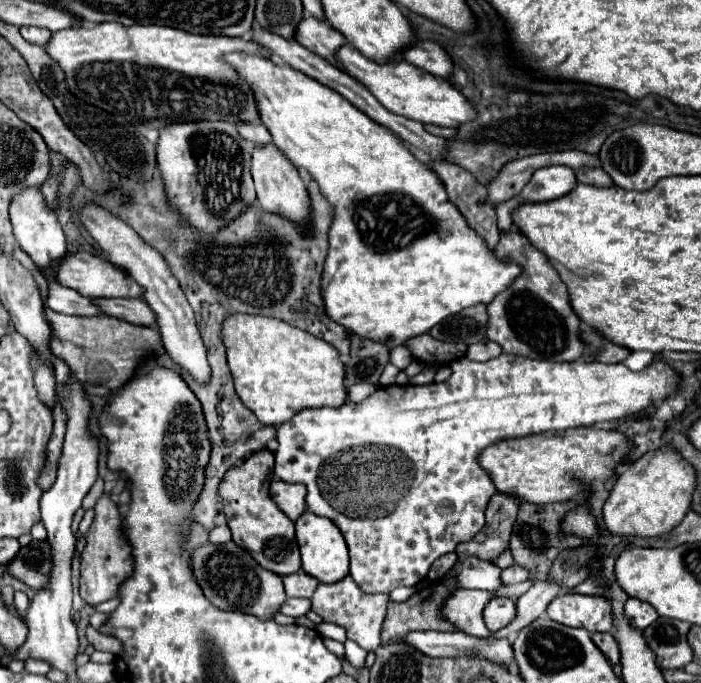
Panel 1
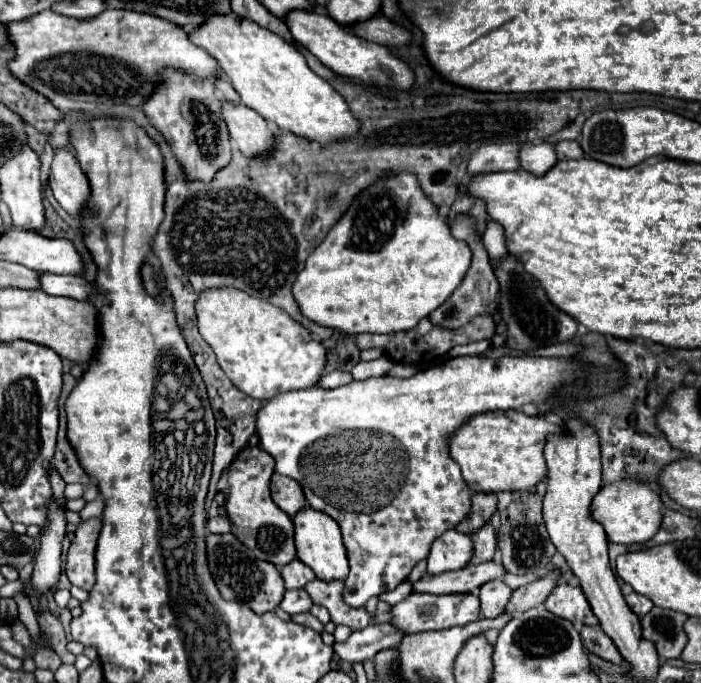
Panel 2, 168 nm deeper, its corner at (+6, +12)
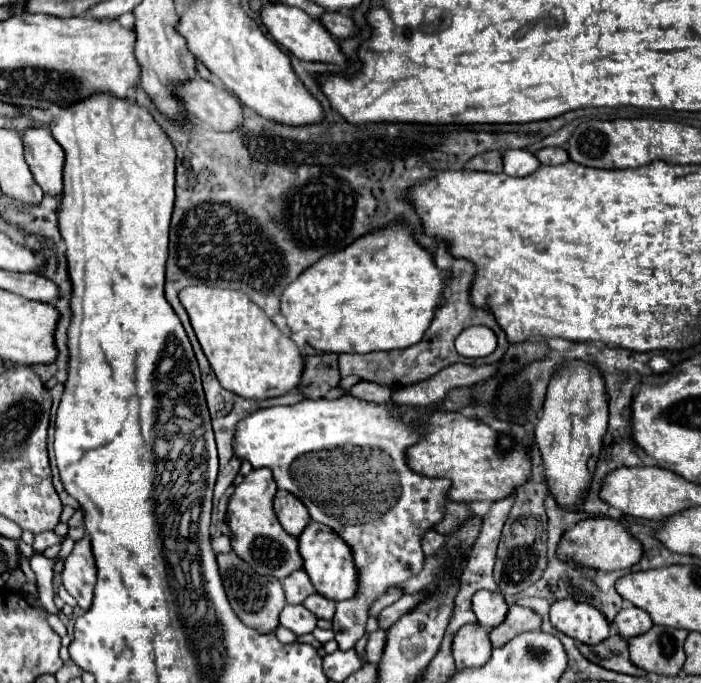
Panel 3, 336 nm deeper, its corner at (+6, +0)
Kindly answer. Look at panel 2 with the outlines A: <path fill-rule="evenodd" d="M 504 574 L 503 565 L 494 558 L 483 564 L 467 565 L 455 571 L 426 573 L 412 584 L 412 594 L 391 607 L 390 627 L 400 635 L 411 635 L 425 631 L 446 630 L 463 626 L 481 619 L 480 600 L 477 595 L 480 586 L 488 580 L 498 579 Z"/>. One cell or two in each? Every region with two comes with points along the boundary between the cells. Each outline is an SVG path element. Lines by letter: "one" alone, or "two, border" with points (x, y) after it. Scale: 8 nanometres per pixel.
A: two, border (413, 593), (426, 592), (428, 594), (441, 595), (474, 592), (476, 594)

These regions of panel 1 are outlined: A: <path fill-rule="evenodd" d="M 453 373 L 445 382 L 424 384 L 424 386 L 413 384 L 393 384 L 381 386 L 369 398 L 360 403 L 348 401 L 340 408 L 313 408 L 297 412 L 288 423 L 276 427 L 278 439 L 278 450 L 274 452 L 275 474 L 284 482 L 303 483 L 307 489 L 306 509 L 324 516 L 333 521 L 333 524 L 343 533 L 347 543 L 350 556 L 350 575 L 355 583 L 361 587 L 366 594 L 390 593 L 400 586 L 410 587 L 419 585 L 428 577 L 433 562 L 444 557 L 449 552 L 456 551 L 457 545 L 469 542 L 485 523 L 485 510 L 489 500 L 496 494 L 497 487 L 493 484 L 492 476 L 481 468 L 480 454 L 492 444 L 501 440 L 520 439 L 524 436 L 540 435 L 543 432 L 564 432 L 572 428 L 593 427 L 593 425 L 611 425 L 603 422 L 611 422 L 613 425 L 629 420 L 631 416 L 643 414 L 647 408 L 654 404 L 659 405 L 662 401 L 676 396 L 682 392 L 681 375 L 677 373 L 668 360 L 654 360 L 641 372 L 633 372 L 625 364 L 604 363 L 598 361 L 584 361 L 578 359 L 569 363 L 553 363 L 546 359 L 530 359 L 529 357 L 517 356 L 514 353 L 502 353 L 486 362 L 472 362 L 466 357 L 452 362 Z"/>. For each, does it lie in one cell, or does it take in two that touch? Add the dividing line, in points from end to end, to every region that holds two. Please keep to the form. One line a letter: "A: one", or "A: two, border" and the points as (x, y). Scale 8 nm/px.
A: one

